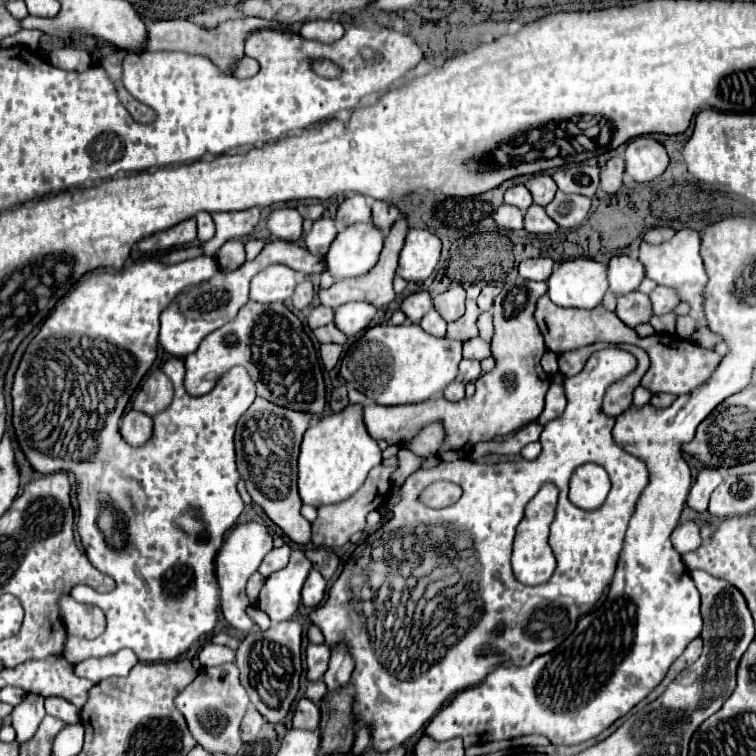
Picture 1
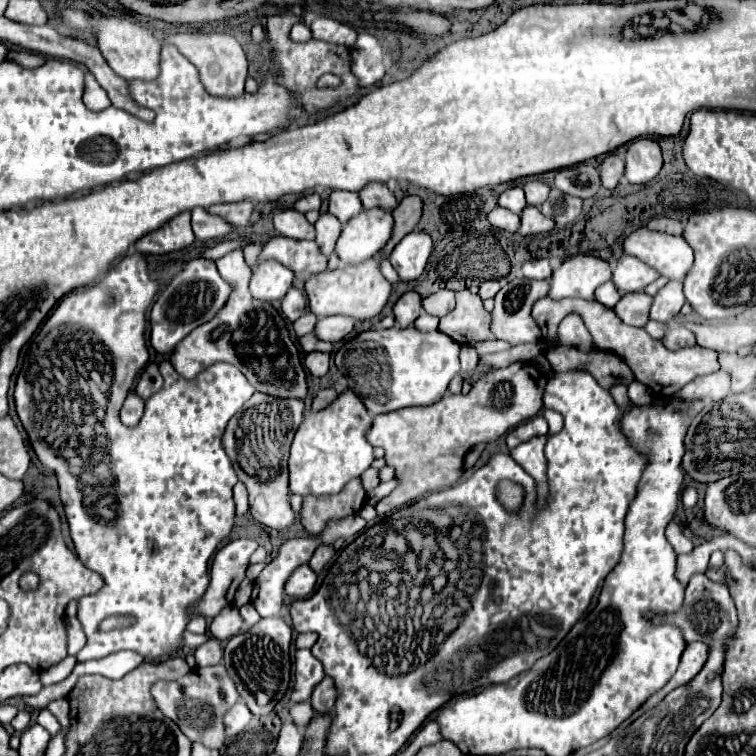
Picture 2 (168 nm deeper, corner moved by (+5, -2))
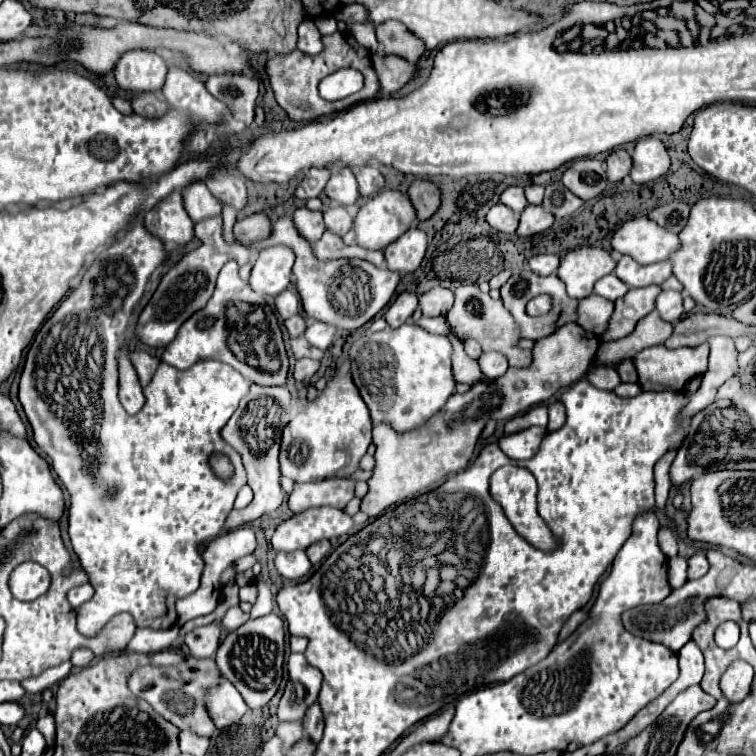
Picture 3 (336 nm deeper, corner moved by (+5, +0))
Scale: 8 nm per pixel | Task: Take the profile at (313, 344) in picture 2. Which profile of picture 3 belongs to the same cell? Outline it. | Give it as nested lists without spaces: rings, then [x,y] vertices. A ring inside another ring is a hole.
[[[297,337],[297,339],[291,339],[291,351],[295,353],[297,359],[301,357],[311,357],[311,359],[321,359],[323,357],[323,351],[317,349],[317,347],[311,347],[309,341],[305,341],[305,337]]]

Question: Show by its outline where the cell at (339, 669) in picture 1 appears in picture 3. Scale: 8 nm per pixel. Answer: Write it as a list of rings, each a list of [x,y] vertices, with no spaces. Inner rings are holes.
[[[313,703],[309,709],[307,709],[307,713],[305,713],[305,717],[303,717],[303,727],[305,727],[305,733],[307,733],[307,737],[311,739],[311,741],[319,741],[321,739],[321,735],[323,735],[323,711],[321,711],[321,705],[319,703]]]

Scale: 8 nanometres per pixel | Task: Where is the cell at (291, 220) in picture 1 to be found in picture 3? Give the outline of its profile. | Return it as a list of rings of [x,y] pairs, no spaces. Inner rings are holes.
[[[301,207],[301,209],[295,209],[291,219],[293,219],[293,225],[295,225],[297,233],[303,239],[307,239],[309,243],[321,239],[323,231],[325,231],[325,225],[323,225],[323,215],[319,211],[309,211],[307,207]]]

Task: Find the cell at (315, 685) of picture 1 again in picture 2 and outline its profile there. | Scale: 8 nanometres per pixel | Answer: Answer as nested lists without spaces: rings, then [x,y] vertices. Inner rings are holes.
[[[297,703],[297,707],[291,707],[289,717],[291,717],[291,721],[293,721],[295,725],[307,727],[307,723],[309,723],[311,717],[313,717],[313,709],[309,707],[309,703]]]

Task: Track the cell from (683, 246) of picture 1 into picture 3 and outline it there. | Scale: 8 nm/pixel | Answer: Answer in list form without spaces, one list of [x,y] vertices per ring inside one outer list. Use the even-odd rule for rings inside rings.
[[[637,217],[623,223],[613,239],[611,245],[621,255],[631,255],[637,263],[657,263],[669,261],[671,255],[681,247],[681,241],[675,233],[661,229],[647,217]]]

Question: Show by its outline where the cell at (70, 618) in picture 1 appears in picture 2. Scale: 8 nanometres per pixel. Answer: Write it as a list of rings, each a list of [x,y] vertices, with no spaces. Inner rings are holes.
[[[77,617],[67,619],[67,631],[69,631],[69,655],[75,657],[85,647],[85,641],[87,641]]]

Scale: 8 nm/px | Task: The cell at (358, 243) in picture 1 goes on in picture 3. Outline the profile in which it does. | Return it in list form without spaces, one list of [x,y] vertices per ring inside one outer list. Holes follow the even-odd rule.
[[[383,191],[369,199],[357,213],[353,221],[353,231],[355,231],[355,243],[363,249],[371,251],[383,251],[389,243],[397,241],[411,225],[415,223],[415,209],[405,193],[399,191]]]

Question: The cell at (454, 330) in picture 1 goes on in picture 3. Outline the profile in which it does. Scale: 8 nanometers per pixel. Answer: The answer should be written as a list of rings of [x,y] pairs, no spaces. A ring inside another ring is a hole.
[[[475,283],[471,285],[459,285],[455,289],[455,305],[445,315],[451,331],[457,335],[459,341],[475,339],[483,351],[497,351],[503,353],[509,361],[509,367],[529,367],[533,363],[531,351],[523,351],[517,347],[519,343],[519,331],[515,327],[515,321],[511,313],[503,307],[501,301],[493,299],[489,293],[483,293]]]

